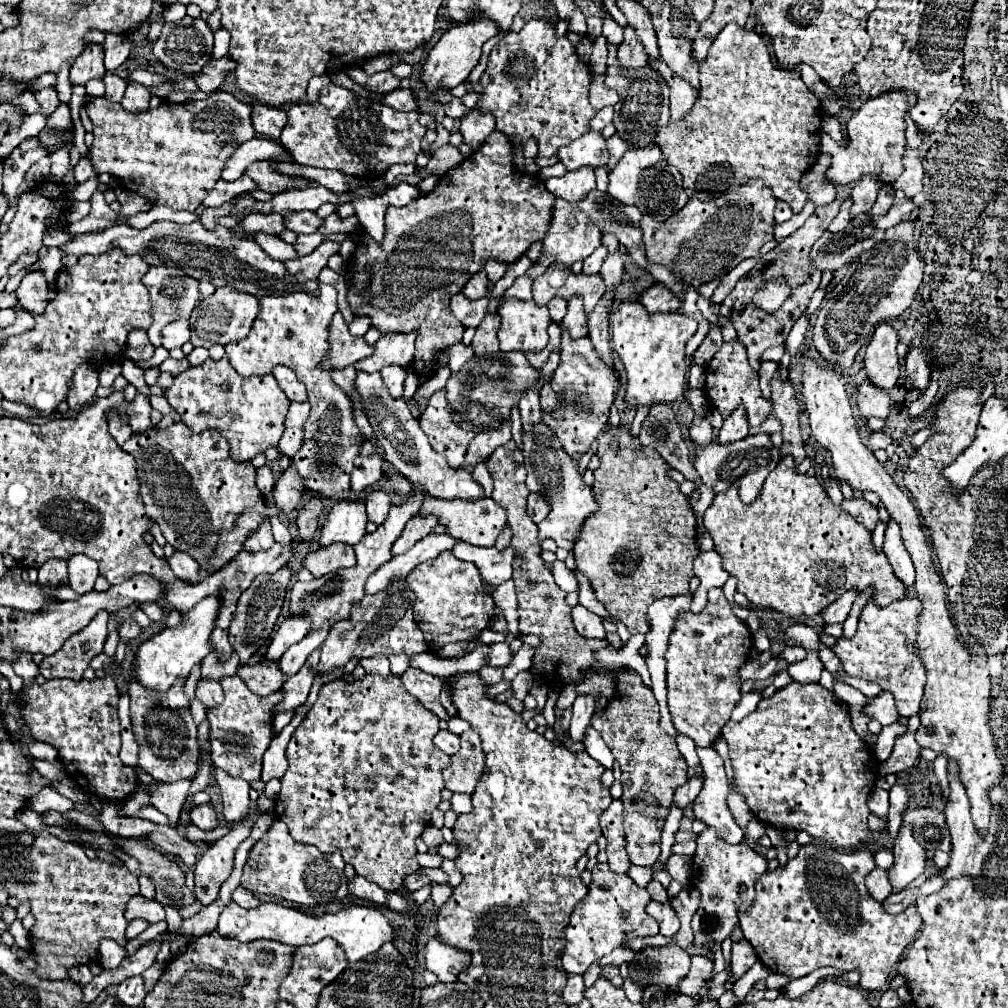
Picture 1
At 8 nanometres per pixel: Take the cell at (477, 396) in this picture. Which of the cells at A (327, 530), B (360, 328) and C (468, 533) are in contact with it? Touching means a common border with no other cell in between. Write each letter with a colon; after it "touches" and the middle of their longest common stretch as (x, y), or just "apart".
A: apart
B: apart
C: apart

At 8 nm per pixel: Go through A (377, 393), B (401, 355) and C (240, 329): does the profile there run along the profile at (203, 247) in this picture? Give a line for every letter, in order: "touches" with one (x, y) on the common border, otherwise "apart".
A: apart
B: apart
C: touches (238, 290)

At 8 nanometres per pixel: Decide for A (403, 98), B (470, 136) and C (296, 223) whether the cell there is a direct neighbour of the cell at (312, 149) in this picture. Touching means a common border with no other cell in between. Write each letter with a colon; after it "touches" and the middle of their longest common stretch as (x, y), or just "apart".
A: touches (396, 109)
B: apart
C: apart

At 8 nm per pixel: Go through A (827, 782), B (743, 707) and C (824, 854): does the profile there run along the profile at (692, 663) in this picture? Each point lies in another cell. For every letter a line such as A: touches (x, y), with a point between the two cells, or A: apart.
A: touches (723, 726)
B: touches (734, 707)
C: apart

